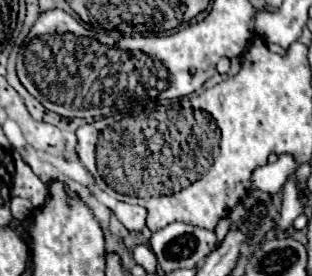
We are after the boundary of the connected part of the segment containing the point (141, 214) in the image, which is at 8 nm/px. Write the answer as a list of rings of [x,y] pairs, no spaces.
[[[117,202],[117,206],[113,208],[113,214],[119,218],[119,222],[129,232],[141,232],[141,228],[145,226],[147,210],[143,206],[133,206],[133,204],[125,204],[125,202]]]

